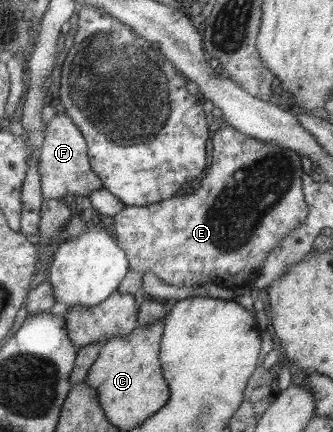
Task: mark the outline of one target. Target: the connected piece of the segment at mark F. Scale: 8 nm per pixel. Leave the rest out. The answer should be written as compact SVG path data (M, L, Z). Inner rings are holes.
M55 114L46 125L46 132L38 147L38 174L42 201L61 199L67 193L89 196L102 188L101 179L89 163L88 145L84 136L65 114Z

